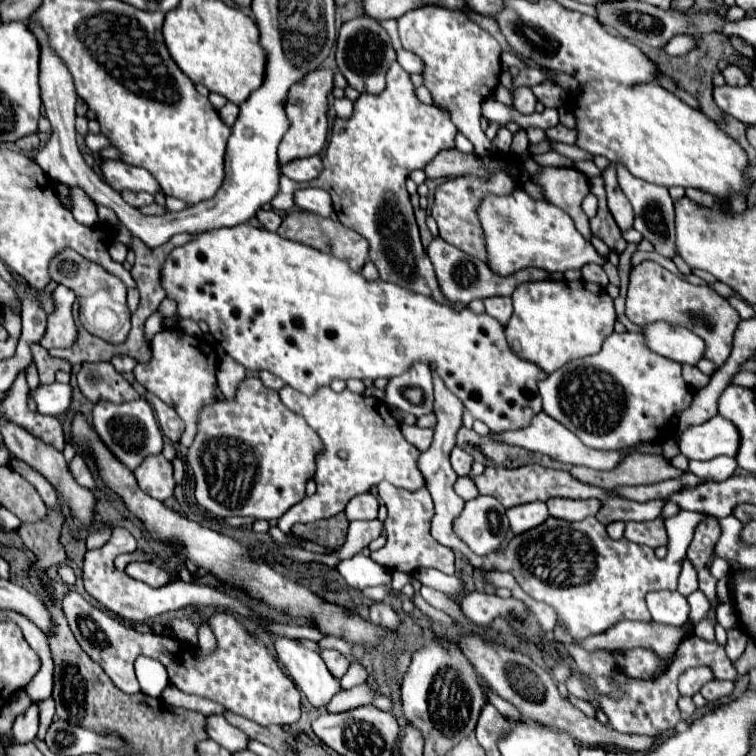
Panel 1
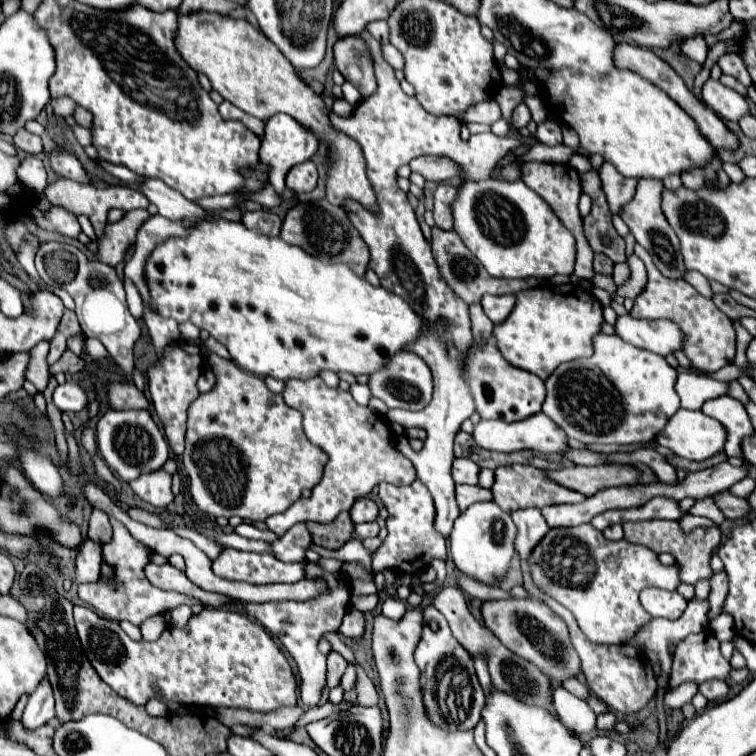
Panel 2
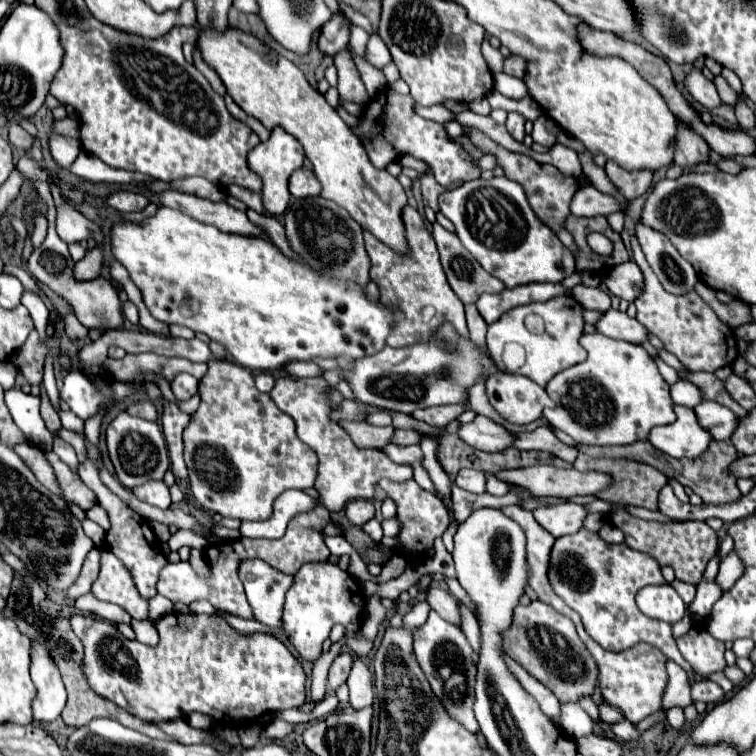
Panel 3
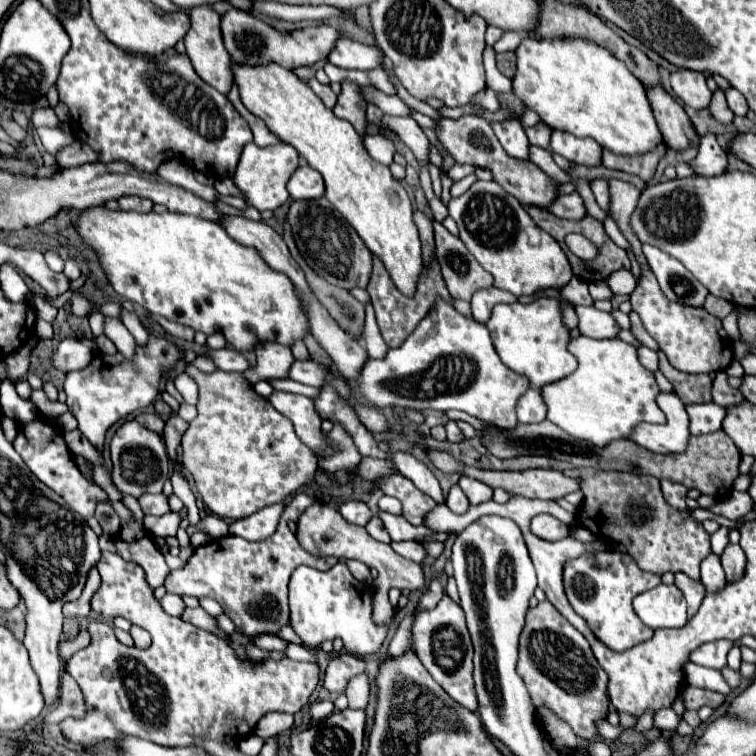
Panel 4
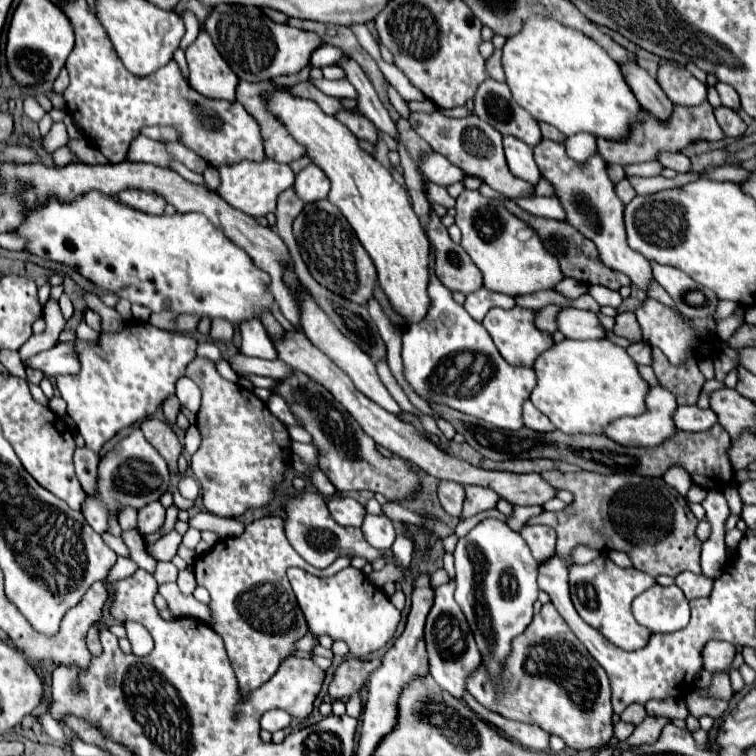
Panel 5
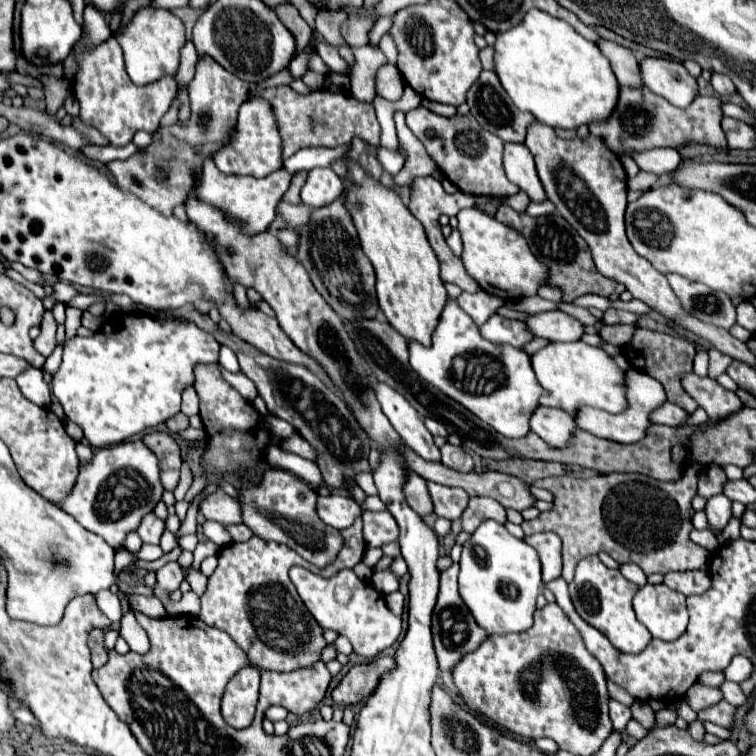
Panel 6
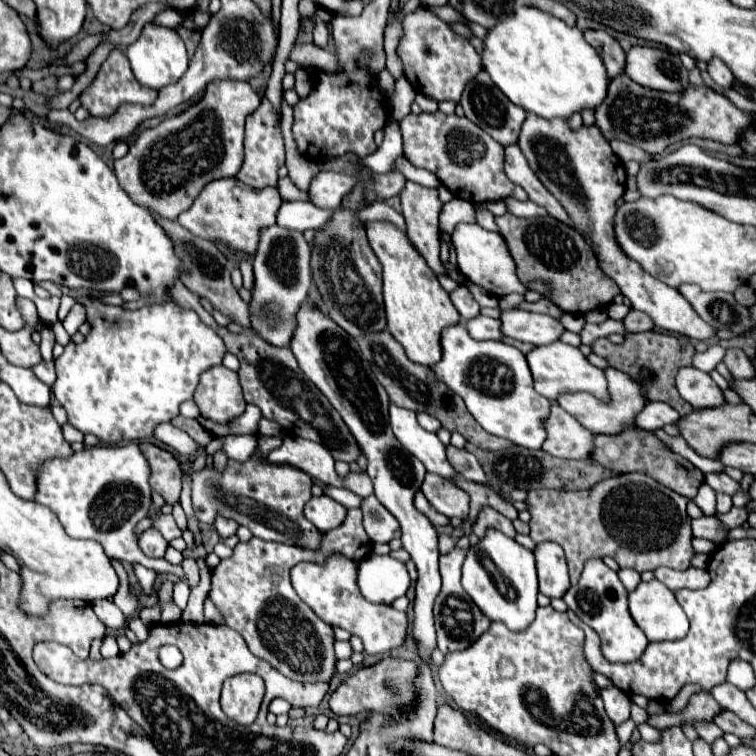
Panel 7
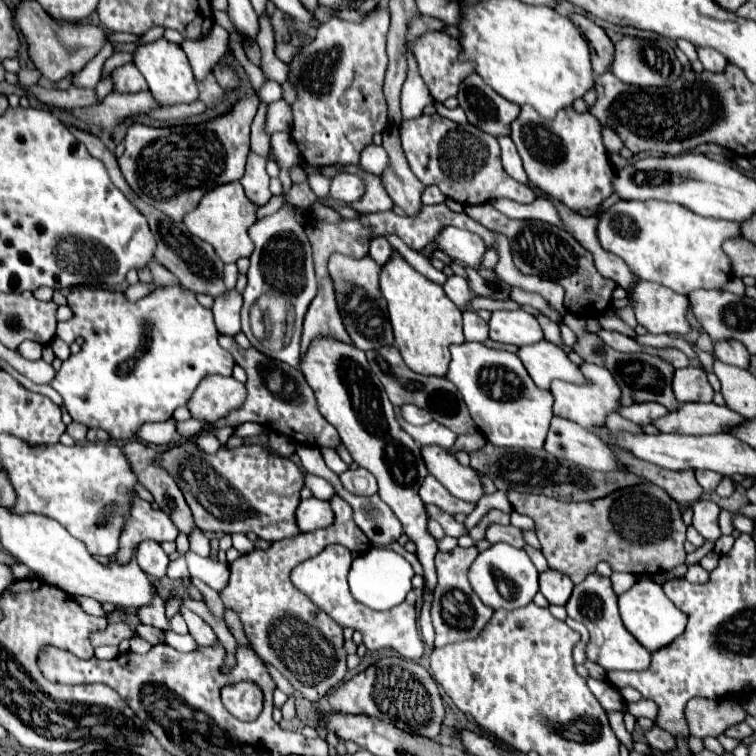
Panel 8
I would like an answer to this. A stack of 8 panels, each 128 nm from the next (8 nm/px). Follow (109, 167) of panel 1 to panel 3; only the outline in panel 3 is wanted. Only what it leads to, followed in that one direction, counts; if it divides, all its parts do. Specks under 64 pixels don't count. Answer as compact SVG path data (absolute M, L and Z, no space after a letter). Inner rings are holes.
M166 190L160 192L160 206L168 206L174 210L180 210L182 214L188 214L204 224L212 224L216 228L220 228L222 232L232 232L232 234L244 234L244 236L260 236L266 238L262 234L262 230L258 230L246 216L246 212L232 208L226 202L212 202L200 196L192 196L192 194L184 194L184 192L174 192L174 190Z

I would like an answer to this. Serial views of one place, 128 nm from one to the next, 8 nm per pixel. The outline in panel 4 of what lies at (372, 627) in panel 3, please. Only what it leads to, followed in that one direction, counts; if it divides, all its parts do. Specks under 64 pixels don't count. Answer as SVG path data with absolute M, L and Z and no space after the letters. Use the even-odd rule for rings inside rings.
M318 502L312 508L308 508L304 512L304 516L300 516L298 520L298 530L296 530L296 538L300 540L300 544L312 552L312 554L320 554L320 556L344 556L344 558L354 558L364 562L368 568L376 568L378 570L378 578L372 582L372 620L378 626L384 626L391 622L393 618L393 606L389 602L388 590L390 588L408 588L408 590L424 590L424 572L420 568L420 564L410 562L402 556L398 556L388 544L374 540L366 528L356 526L346 522L338 510Z

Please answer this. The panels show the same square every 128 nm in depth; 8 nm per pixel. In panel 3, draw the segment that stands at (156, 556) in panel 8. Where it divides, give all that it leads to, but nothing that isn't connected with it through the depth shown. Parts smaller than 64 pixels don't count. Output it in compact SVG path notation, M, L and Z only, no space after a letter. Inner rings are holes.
M148 480L142 486L136 486L132 492L136 498L140 498L152 506L158 506L162 510L170 508L170 504L172 504L170 492L168 492L168 486L164 480Z

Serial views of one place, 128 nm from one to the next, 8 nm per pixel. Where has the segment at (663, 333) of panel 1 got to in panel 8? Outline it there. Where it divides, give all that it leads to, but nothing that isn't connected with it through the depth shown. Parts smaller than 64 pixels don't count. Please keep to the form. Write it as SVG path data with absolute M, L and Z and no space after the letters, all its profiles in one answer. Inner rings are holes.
M496 310L490 318L490 338L502 344L528 346L544 340L538 318L526 310Z

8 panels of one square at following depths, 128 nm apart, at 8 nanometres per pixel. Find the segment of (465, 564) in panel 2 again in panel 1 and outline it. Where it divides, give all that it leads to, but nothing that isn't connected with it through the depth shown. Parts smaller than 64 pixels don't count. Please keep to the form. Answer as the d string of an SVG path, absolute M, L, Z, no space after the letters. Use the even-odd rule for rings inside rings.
M476 496L466 502L454 522L456 534L474 554L488 554L500 548L510 528L504 506L492 496Z

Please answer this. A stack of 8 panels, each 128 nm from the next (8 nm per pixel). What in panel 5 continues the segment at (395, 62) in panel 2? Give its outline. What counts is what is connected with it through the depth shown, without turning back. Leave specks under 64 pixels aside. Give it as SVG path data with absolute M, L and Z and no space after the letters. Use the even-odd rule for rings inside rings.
M322 44L310 58L310 64L312 66L330 66L330 64L338 64L340 58L350 58L342 48L338 46L332 46L332 44Z

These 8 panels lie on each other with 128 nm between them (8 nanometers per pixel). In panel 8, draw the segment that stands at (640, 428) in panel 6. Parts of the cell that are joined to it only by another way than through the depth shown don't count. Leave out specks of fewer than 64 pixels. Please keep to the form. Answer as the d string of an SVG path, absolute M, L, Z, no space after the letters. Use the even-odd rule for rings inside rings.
M582 364L580 366L584 376L590 378L592 384L588 386L578 386L578 384L568 384L562 380L554 380L550 392L554 394L554 414L574 420L576 424L580 424L582 428L606 428L606 416L612 412L618 412L620 404L620 386L614 380L612 372L604 366L596 366L596 364Z

